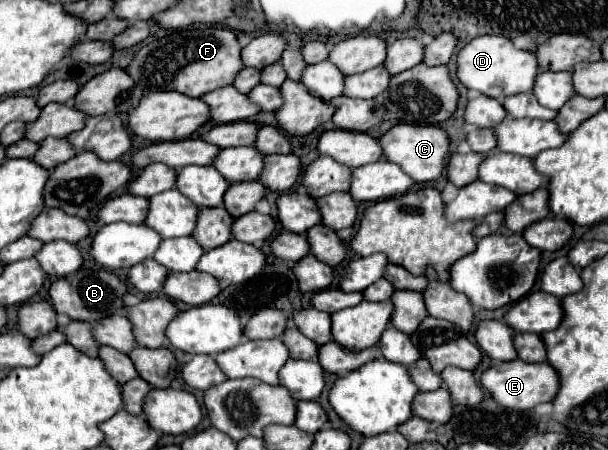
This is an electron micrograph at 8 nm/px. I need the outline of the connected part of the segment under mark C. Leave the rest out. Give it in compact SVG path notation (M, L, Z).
M396 124L384 136L378 138L382 146L382 158L394 162L406 172L414 182L430 182L436 180L446 168L446 152L448 152L448 136L438 126L414 126L414 124Z

